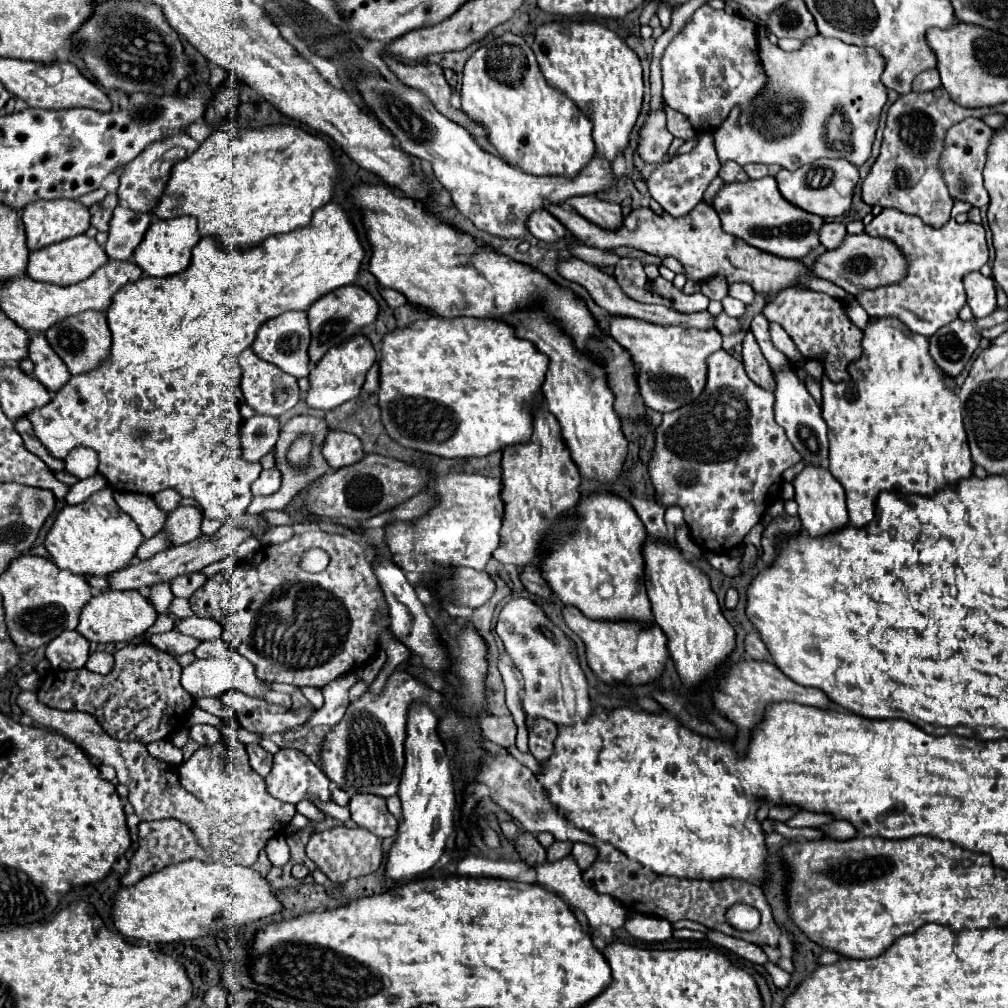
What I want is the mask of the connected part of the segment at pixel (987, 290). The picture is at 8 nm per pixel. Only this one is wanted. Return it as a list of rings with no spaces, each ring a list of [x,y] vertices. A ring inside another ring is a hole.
[[[972,272],[964,276],[968,306],[976,318],[986,318],[996,310],[996,282],[990,276]]]

